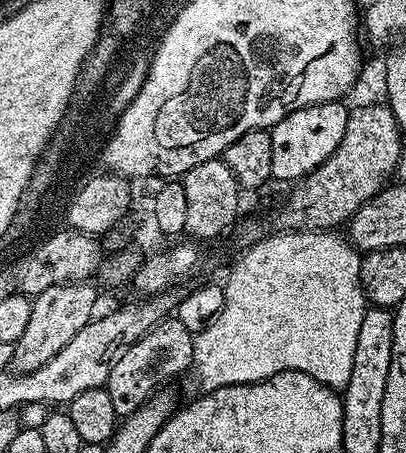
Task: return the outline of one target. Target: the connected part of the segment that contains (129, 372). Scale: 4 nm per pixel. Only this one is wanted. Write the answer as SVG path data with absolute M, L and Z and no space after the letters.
M168 318L149 329L140 340L133 342L133 346L120 352L105 385L116 417L133 414L154 392L170 385L167 383L177 379L186 368L188 371L193 365L194 345L194 335L176 318Z

